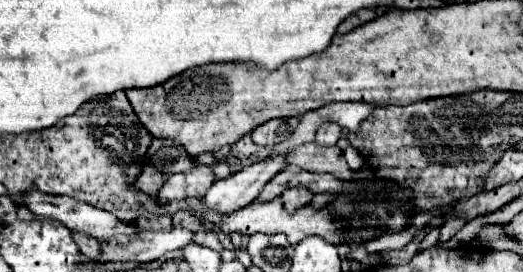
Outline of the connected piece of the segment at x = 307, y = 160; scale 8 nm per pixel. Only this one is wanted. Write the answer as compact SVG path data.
M304 143L302 147L286 153L286 163L314 173L332 173L338 179L352 179L352 169L336 145L320 147L318 143Z

